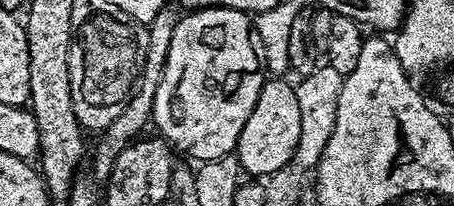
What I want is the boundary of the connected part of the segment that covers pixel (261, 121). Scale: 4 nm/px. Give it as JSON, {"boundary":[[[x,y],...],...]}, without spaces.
{"boundary":[[[284,78],[265,79],[258,94],[258,102],[254,102],[254,110],[250,110],[246,126],[242,126],[242,134],[236,140],[235,154],[245,173],[271,174],[278,171],[280,167],[290,162],[298,146],[298,134],[302,134],[302,114],[298,114],[296,89],[286,81],[288,80]]]}

